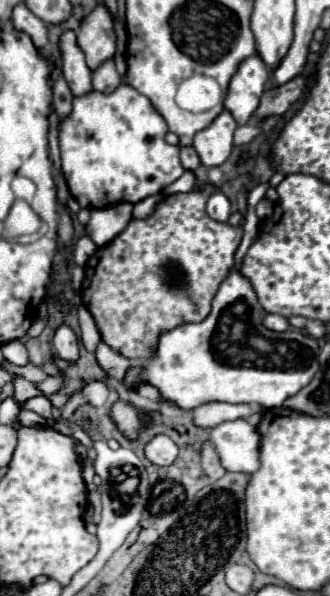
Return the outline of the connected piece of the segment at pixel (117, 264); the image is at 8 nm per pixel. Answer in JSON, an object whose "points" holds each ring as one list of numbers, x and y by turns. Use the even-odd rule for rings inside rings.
{"points":[[203,184,185,194,165,196,149,218,133,218,129,226,109,244,97,250,95,264,87,266,85,282,81,284,81,298,93,314,101,338,123,356,131,360,151,358,159,334,181,326,183,322,201,322,211,312,211,300,233,266,233,256,241,244,243,230,229,224,215,222,207,216,205,204,211,194,219,192,213,184]]}

